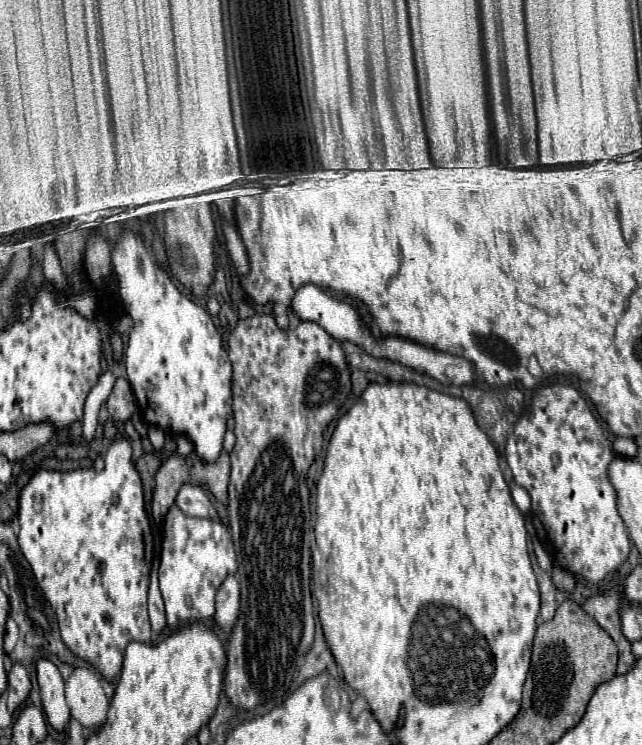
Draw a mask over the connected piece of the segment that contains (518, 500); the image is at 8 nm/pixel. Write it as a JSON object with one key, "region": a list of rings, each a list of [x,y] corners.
{"region":[[[511,482],[509,486],[511,486],[513,500],[515,500],[515,504],[519,506],[521,514],[523,514],[523,516],[527,516],[527,514],[529,514],[529,508],[531,508],[531,498],[529,498],[529,496],[527,496],[527,492],[525,492],[523,488],[519,488],[515,482]]]}

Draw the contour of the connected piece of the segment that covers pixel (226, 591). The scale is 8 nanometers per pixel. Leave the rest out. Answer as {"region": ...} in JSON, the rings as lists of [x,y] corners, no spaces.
{"region":[[[227,576],[215,596],[215,622],[225,628],[233,626],[239,616],[239,582],[235,576]]]}

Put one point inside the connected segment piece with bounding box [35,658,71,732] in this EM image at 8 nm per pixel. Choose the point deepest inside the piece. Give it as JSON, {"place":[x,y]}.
{"place":[50,682]}

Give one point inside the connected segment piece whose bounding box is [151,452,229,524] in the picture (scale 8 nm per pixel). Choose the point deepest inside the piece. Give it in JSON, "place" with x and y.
{"place":[177,471]}

